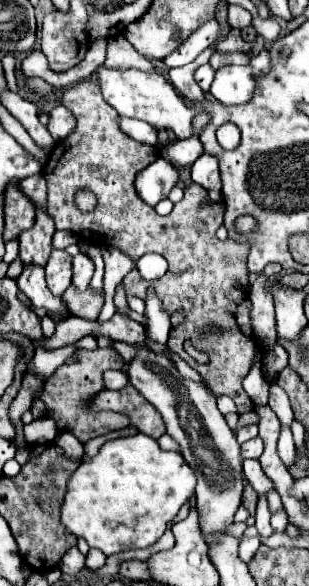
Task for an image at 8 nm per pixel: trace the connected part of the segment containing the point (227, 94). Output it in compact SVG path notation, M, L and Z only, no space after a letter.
M263 48L247 66L225 66L215 72L209 88L215 100L226 106L240 105L251 100L255 90L255 76L269 72L269 52Z

